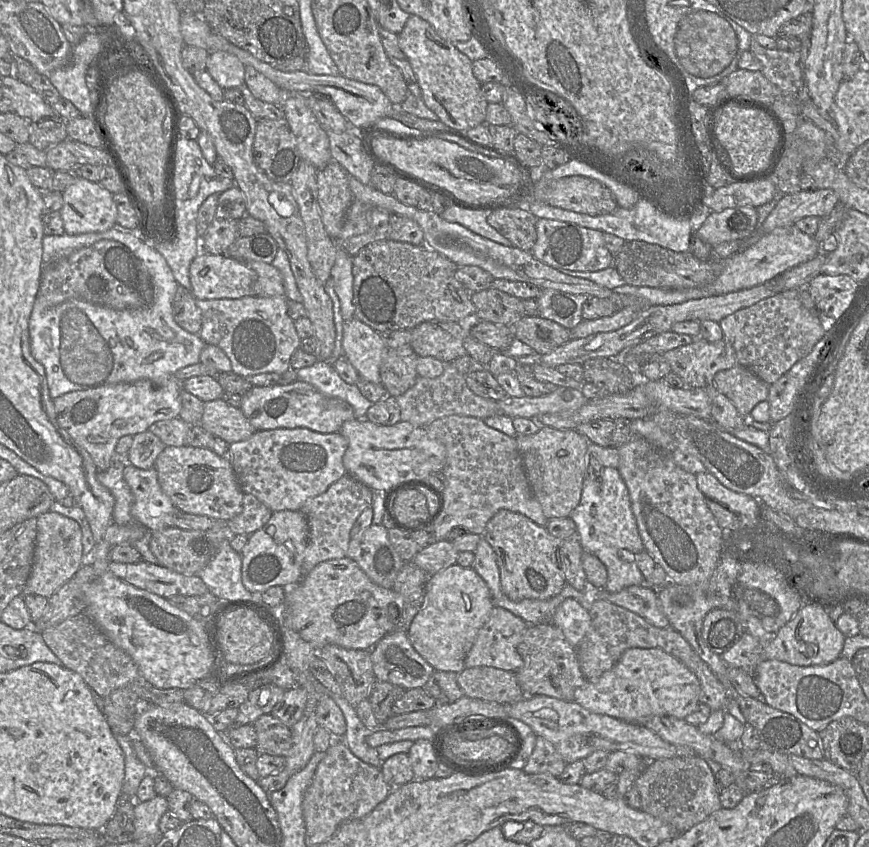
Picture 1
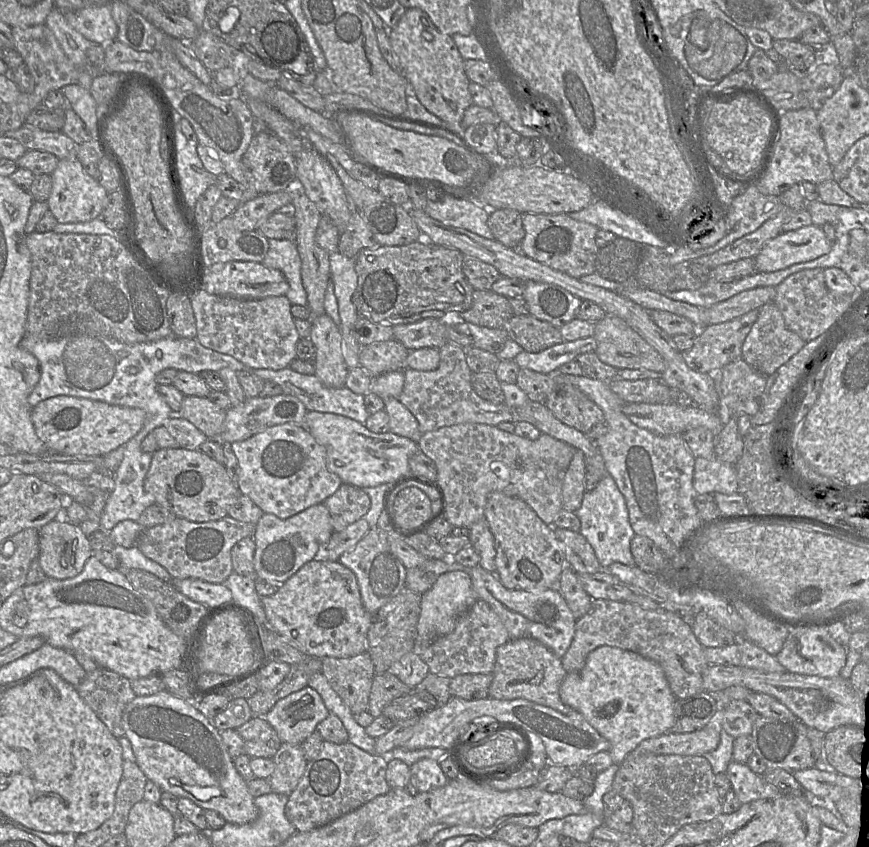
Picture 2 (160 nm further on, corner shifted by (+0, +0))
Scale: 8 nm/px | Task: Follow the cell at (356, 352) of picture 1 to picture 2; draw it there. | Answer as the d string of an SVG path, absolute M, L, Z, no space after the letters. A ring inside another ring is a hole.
M389 397L383 400L389 416L390 432L418 443L422 433L413 414L396 398Z

